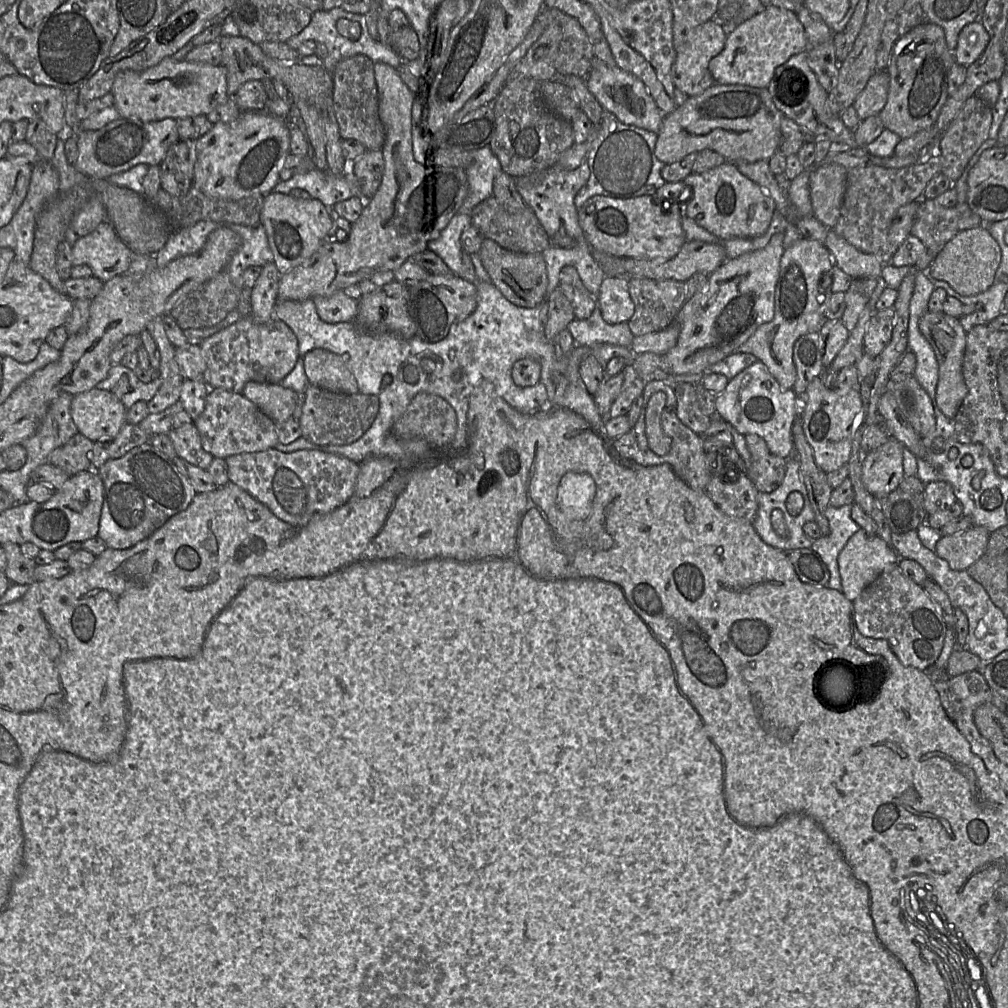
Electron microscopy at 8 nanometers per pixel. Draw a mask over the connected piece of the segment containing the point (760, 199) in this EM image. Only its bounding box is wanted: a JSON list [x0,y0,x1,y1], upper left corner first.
[682,162,776,239]

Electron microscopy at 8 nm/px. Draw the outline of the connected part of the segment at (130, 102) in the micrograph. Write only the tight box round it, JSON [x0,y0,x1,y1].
[111,56,230,122]

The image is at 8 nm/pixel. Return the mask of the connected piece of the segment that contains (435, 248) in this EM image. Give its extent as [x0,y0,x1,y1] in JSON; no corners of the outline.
[428,214,472,278]

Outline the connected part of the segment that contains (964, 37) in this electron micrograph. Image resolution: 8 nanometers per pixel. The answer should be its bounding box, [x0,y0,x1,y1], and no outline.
[955,20,989,66]

